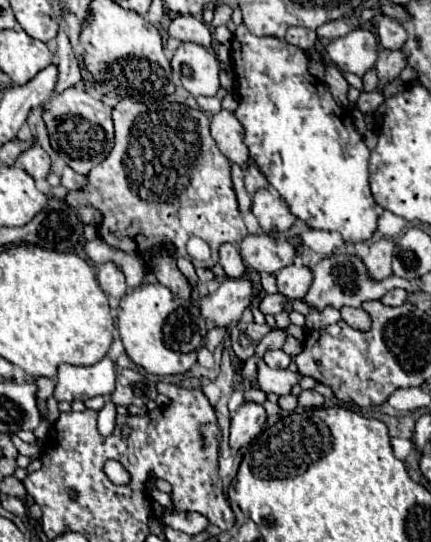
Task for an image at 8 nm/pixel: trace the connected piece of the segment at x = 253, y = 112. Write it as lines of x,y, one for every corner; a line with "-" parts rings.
244,24
238,26
232,40
232,68
240,106
234,114
246,130
244,142
250,150
250,158
278,190
282,200
286,200
296,218
316,230
338,230
348,242
364,242
372,238
378,214
382,214
368,186
370,150
362,134
354,128
350,114
336,104
320,80
310,76
308,64
304,50
278,38
258,38
250,34

